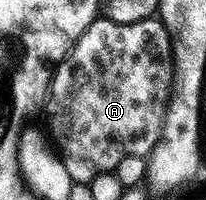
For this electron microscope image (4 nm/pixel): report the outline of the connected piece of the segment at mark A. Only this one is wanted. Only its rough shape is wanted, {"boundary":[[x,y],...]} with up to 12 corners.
{"boundary":[[96,19],[45,113],[75,183],[147,157],[173,62],[158,19]]}

